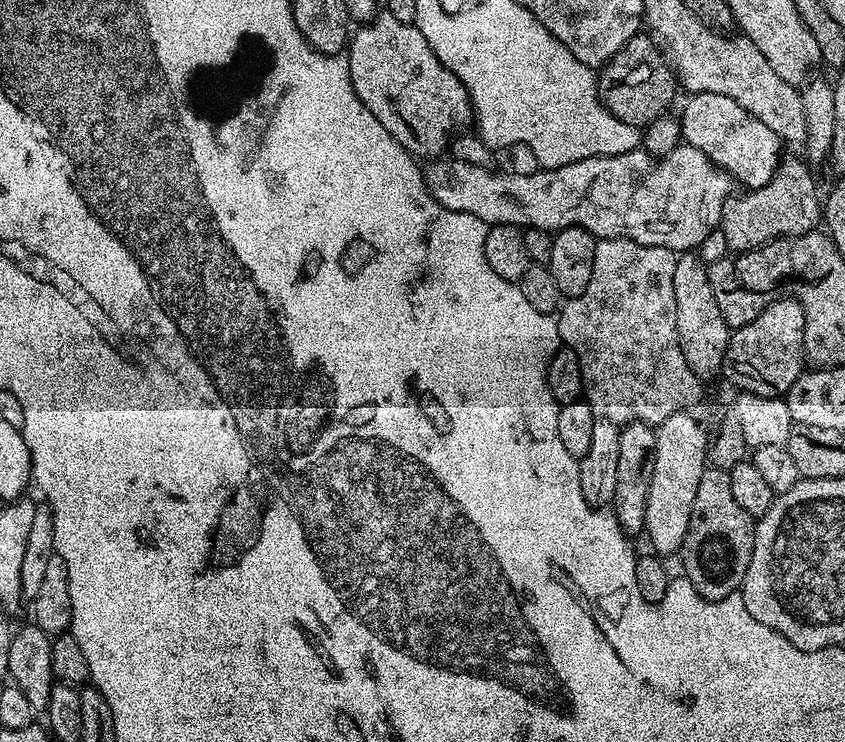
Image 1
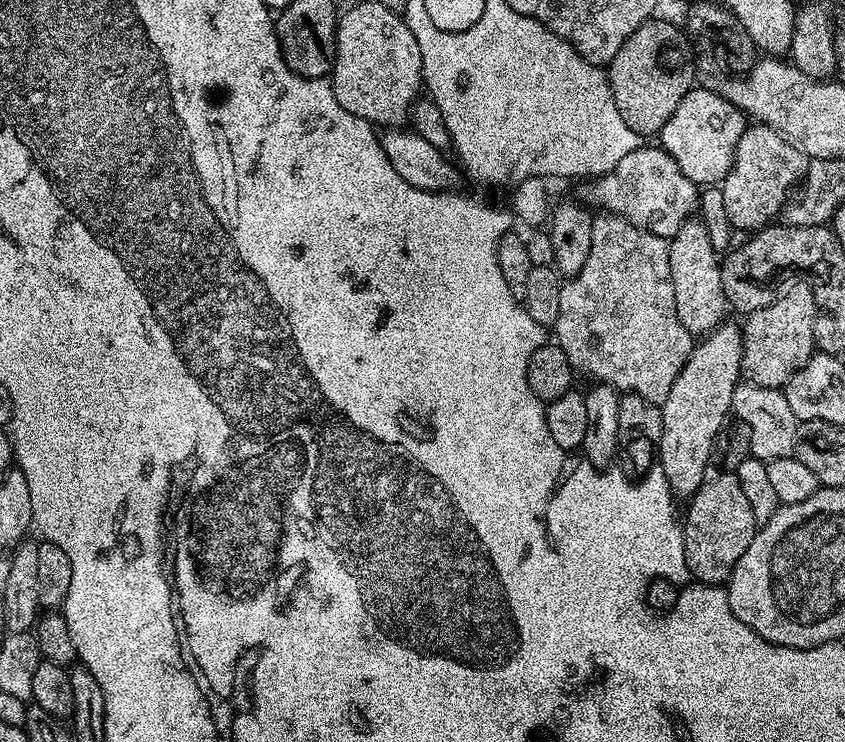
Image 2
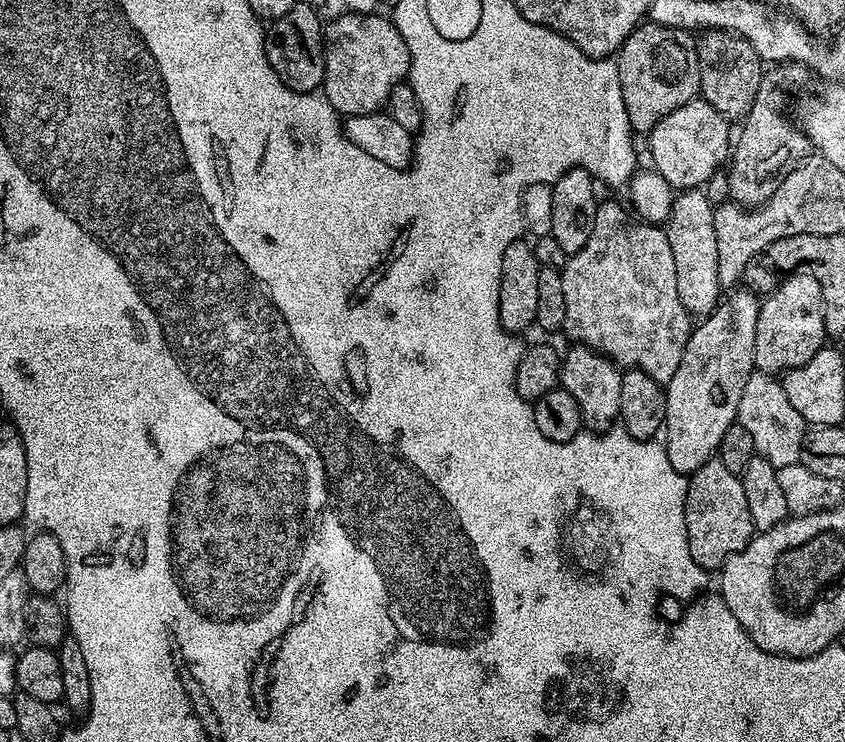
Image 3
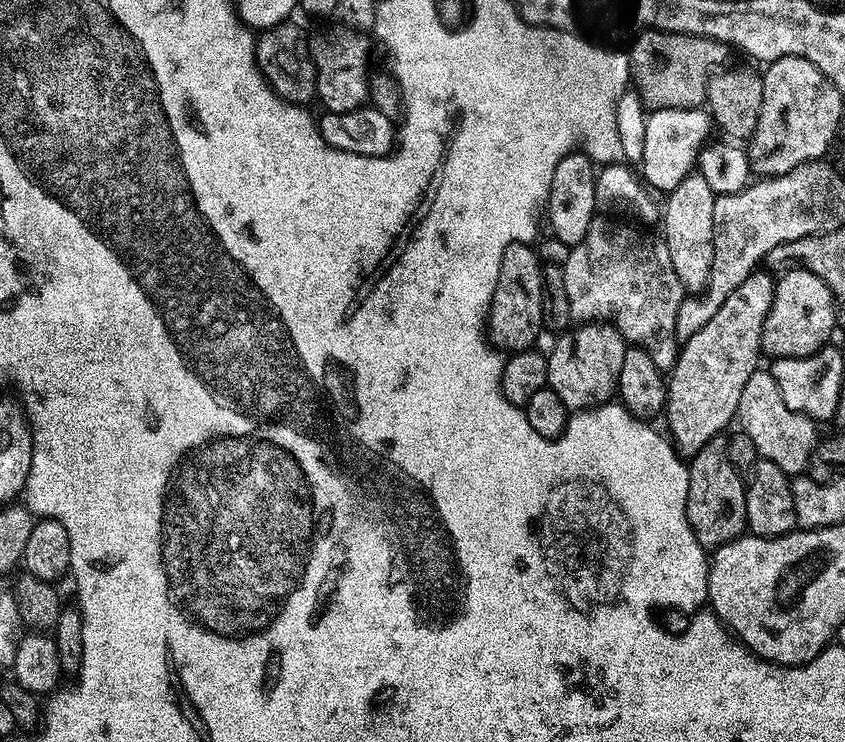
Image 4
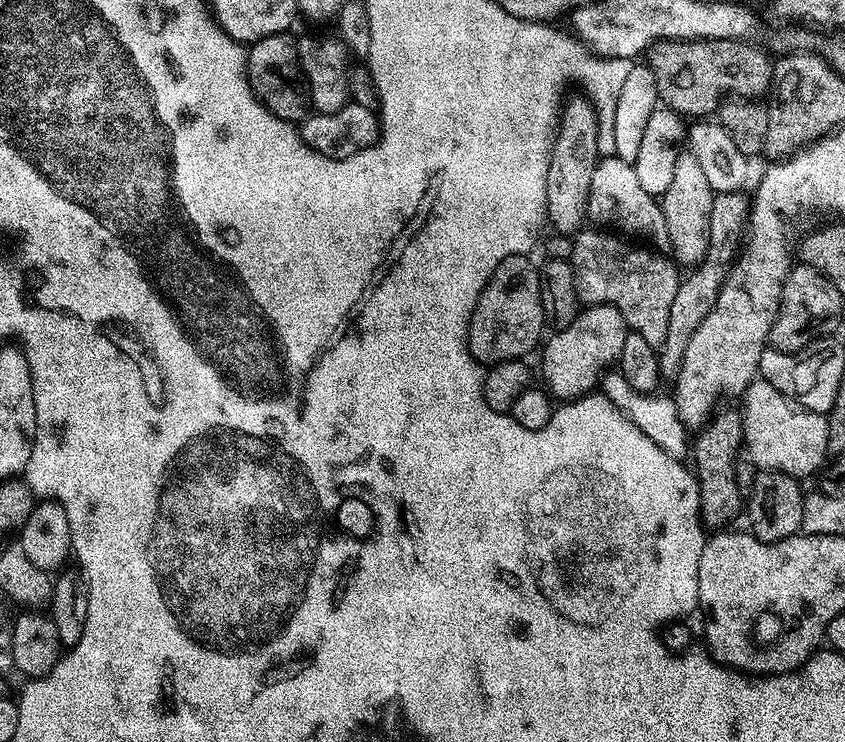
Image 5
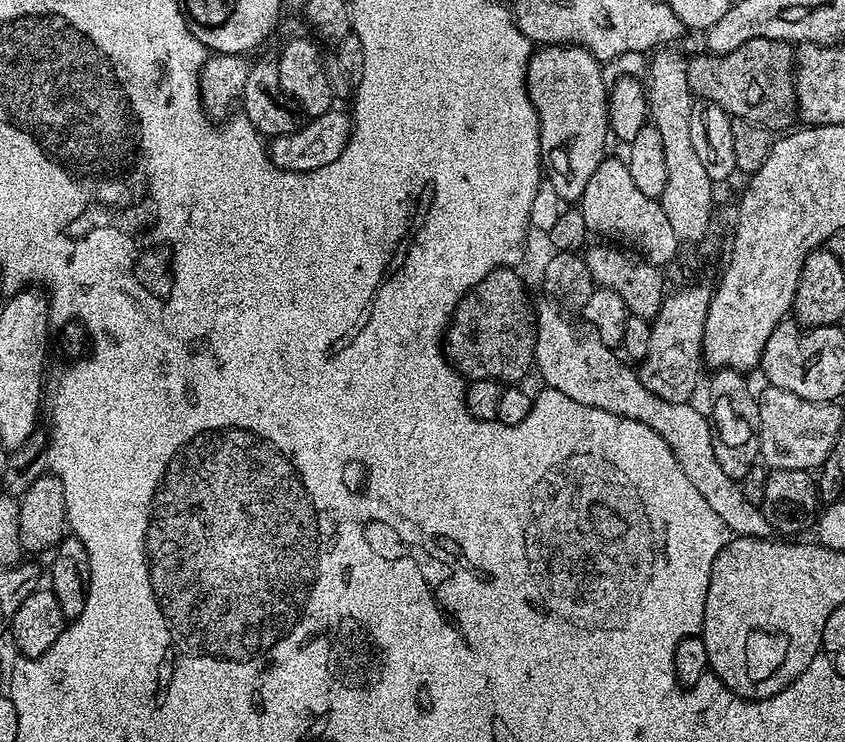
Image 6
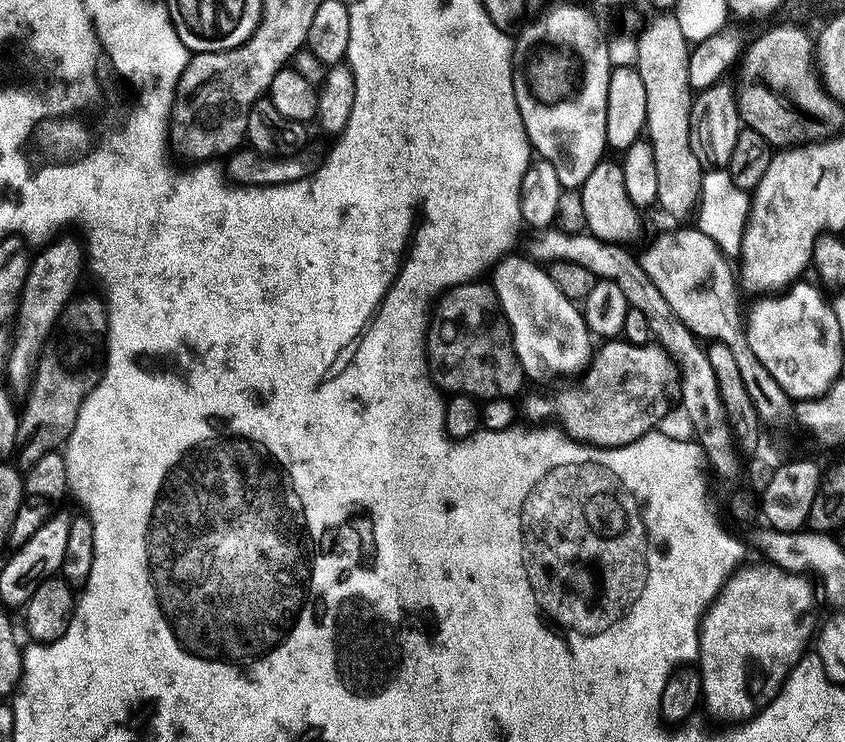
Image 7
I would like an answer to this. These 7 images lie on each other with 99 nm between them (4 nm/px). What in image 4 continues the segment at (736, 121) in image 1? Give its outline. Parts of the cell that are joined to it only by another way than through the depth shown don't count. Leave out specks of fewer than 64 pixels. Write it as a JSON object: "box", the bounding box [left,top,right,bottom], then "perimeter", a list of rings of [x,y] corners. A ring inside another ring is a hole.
{"box":[639,107,710,194],"perimeter":[[[703,107],[658,108],[647,114],[649,116],[644,124],[644,145],[640,148],[639,171],[642,173],[643,183],[649,189],[667,194],[697,167],[700,149],[709,139],[710,116]]]}

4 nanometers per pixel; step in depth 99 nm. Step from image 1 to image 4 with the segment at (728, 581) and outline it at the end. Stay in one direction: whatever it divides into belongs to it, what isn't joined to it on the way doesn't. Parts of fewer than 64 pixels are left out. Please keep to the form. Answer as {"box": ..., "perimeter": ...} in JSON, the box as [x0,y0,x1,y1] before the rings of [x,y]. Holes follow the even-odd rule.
{"box":[688,434,748,550],"perimeter":[[[721,434],[710,438],[710,442],[706,442],[706,446],[702,446],[702,450],[698,450],[698,454],[691,457],[688,464],[688,521],[698,538],[698,542],[705,550],[715,550],[726,542],[745,535],[748,526],[745,487],[742,474],[736,469],[734,462],[730,462],[727,435]]]}

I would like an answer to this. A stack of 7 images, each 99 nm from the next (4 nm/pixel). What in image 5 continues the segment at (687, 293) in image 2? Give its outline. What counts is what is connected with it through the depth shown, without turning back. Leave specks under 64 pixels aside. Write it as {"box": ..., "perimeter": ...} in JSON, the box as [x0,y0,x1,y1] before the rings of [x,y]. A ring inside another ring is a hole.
{"box":[660,150,713,265],"perimeter":[[[681,150],[674,166],[670,190],[666,190],[660,200],[660,209],[666,214],[666,226],[670,229],[671,255],[681,265],[699,264],[700,259],[706,254],[706,246],[710,246],[710,206],[713,195],[697,158],[694,158],[692,151]]]}

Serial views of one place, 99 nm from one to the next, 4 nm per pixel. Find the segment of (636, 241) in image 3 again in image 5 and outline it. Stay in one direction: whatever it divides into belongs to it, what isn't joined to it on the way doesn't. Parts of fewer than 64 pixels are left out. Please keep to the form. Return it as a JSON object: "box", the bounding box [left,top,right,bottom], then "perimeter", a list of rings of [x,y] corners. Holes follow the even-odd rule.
{"box":[570,226,682,349],"perimeter":[[[588,226],[572,236],[570,263],[576,289],[585,305],[614,305],[631,331],[642,334],[650,346],[659,349],[670,326],[670,305],[682,279],[681,269],[667,255],[637,246],[611,231]]]}

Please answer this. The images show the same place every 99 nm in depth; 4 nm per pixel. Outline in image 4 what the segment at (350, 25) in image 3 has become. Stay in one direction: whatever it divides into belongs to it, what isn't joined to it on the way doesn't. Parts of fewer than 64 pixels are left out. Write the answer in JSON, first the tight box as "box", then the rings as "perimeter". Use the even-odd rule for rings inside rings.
{"box":[308,26,370,112],"perimeter":[[[335,26],[336,28],[324,28],[321,32],[311,33],[308,36],[308,53],[312,59],[312,65],[316,68],[316,94],[319,100],[319,103],[324,103],[323,106],[327,111],[330,112],[349,112],[355,108],[361,107],[367,101],[368,98],[368,77],[370,75],[370,67],[368,68],[368,44],[361,33],[356,32],[352,28],[345,28],[343,26]]]}

